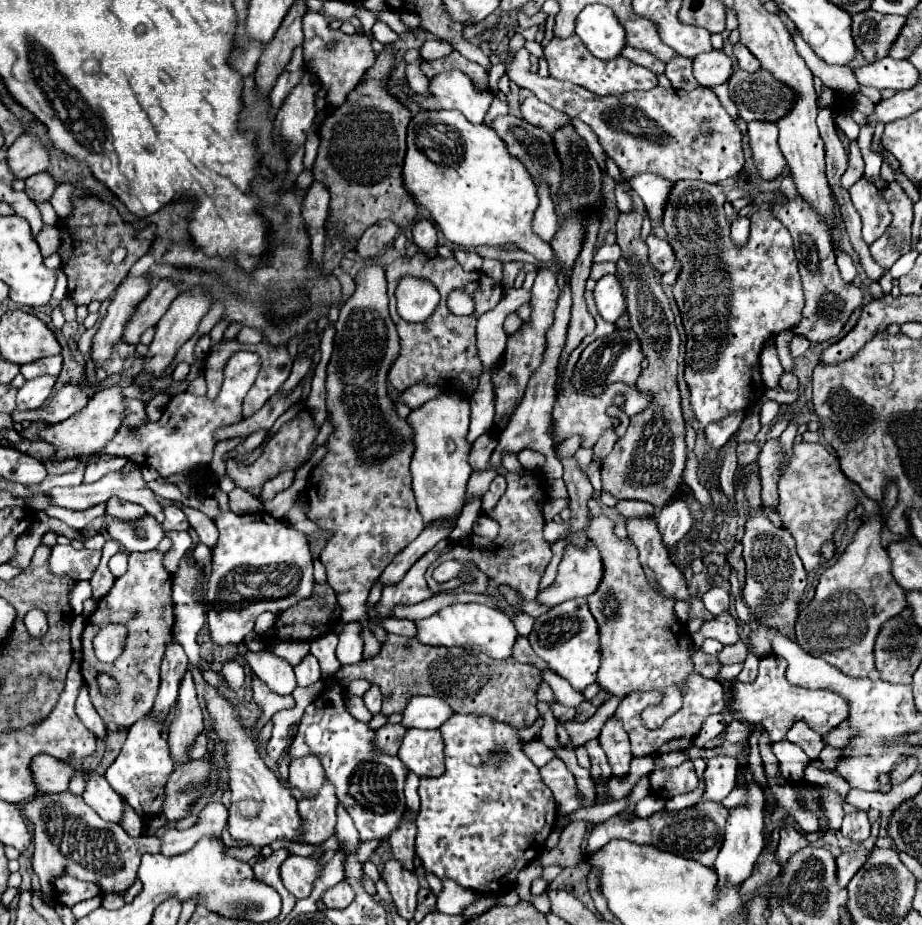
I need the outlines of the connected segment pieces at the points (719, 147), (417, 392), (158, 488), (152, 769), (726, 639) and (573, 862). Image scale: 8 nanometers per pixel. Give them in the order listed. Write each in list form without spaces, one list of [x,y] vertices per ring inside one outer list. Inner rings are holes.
[[[524,47],[514,53],[506,67],[510,81],[518,87],[530,89],[540,101],[568,117],[576,117],[590,125],[626,181],[640,173],[656,173],[672,183],[682,179],[722,183],[742,171],[744,153],[740,129],[708,87],[698,87],[694,91],[654,87],[650,91],[630,91],[626,95],[602,99],[570,81],[556,81],[552,77],[532,73],[530,55]],[[704,121],[710,123],[708,135],[700,131]]]
[[[414,385],[410,387],[410,391],[404,391],[400,395],[400,401],[410,405],[412,409],[418,409],[420,405],[424,405],[426,401],[434,399],[442,389],[440,387],[430,387],[430,385]]]
[[[152,481],[147,485],[156,496],[202,511],[220,531],[220,539],[212,553],[212,567],[204,595],[206,627],[214,645],[238,645],[254,629],[254,621],[260,613],[272,611],[278,615],[294,603],[310,597],[314,587],[314,571],[308,541],[302,531],[284,525],[266,511],[250,515],[236,515],[232,511],[224,513],[220,511],[218,501],[212,497],[185,497],[177,486],[161,481]]]
[[[142,717],[138,723],[134,723],[134,727],[130,727],[128,739],[122,745],[118,759],[106,771],[106,781],[114,787],[118,795],[122,795],[130,803],[130,807],[142,819],[150,819],[162,813],[164,787],[168,783],[170,773],[174,771],[174,759],[170,755],[170,747],[160,737],[160,731],[162,727],[158,727],[158,723],[152,723],[150,717]]]
[[[722,613],[714,621],[704,623],[700,627],[700,631],[706,631],[708,639],[716,639],[722,645],[734,645],[734,643],[740,641],[738,625],[736,625],[736,621],[734,621],[734,617],[730,613]]]
[[[572,821],[560,835],[560,841],[554,849],[546,851],[538,857],[538,861],[546,865],[562,865],[562,867],[578,867],[586,863],[586,857],[582,853],[582,841],[586,835],[586,821]]]

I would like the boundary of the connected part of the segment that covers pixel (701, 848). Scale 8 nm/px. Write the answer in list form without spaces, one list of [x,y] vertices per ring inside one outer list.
[[[704,803],[700,807],[692,807],[692,809],[684,809],[684,811],[658,811],[648,819],[622,819],[620,815],[608,819],[606,823],[594,825],[594,829],[588,835],[588,853],[594,853],[598,847],[602,849],[606,843],[610,843],[612,839],[628,839],[632,843],[640,843],[640,845],[654,845],[660,851],[670,851],[674,855],[686,857],[686,859],[694,859],[700,861],[706,867],[712,867],[716,861],[716,855],[722,847],[724,841],[724,825],[726,825],[726,815],[728,809],[722,807],[720,803]]]

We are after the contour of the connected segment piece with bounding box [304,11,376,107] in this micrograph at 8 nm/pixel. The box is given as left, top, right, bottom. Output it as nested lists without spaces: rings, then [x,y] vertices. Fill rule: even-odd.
[[[308,11],[304,17],[304,59],[310,71],[318,75],[322,87],[328,91],[328,105],[338,107],[346,101],[346,95],[360,83],[360,77],[374,65],[376,53],[368,35],[346,35],[340,29],[332,29],[322,13]],[[330,41],[336,41],[334,49],[328,49]]]

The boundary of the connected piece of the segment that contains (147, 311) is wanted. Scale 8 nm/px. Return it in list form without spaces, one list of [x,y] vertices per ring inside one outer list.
[[[162,279],[156,283],[156,287],[150,289],[150,293],[138,303],[134,315],[128,319],[128,323],[124,325],[124,333],[122,333],[122,341],[124,343],[132,343],[136,345],[140,341],[140,335],[148,329],[148,327],[156,327],[156,323],[160,321],[160,317],[168,311],[170,303],[178,297],[178,289],[172,281]]]

